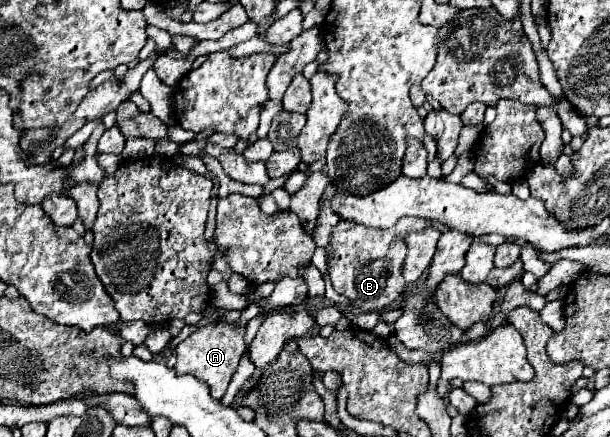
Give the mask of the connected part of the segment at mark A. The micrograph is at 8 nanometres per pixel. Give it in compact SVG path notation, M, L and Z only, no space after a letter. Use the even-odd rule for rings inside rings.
M216 320L214 324L208 324L204 328L200 328L198 332L194 332L188 340L180 342L176 346L176 356L178 356L178 364L176 364L176 372L178 374L192 374L198 380L206 382L210 386L210 392L214 398L222 398L236 368L238 362L246 350L246 342L244 342L244 334L246 334L246 326L238 324L238 322L226 322L226 320Z

